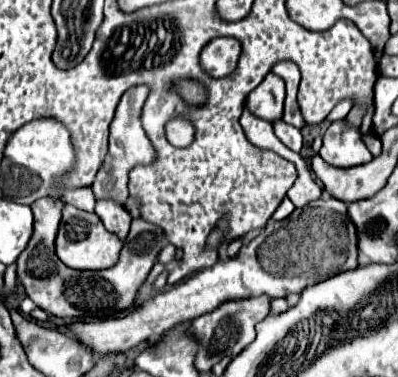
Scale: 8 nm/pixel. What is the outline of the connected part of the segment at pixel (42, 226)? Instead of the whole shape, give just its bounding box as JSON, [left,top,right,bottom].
[18,197,166,317]

